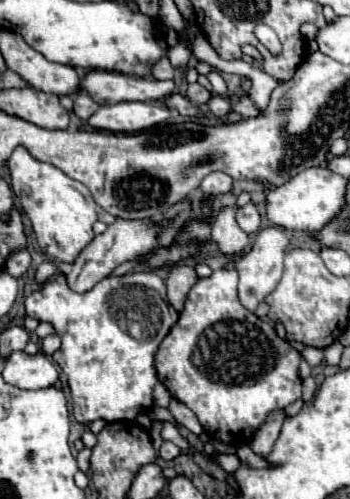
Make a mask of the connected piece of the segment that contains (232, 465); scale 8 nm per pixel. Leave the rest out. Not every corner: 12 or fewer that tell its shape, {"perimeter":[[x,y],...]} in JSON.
{"perimeter":[[213,454],[211,462],[225,472],[239,468],[235,454]]}

